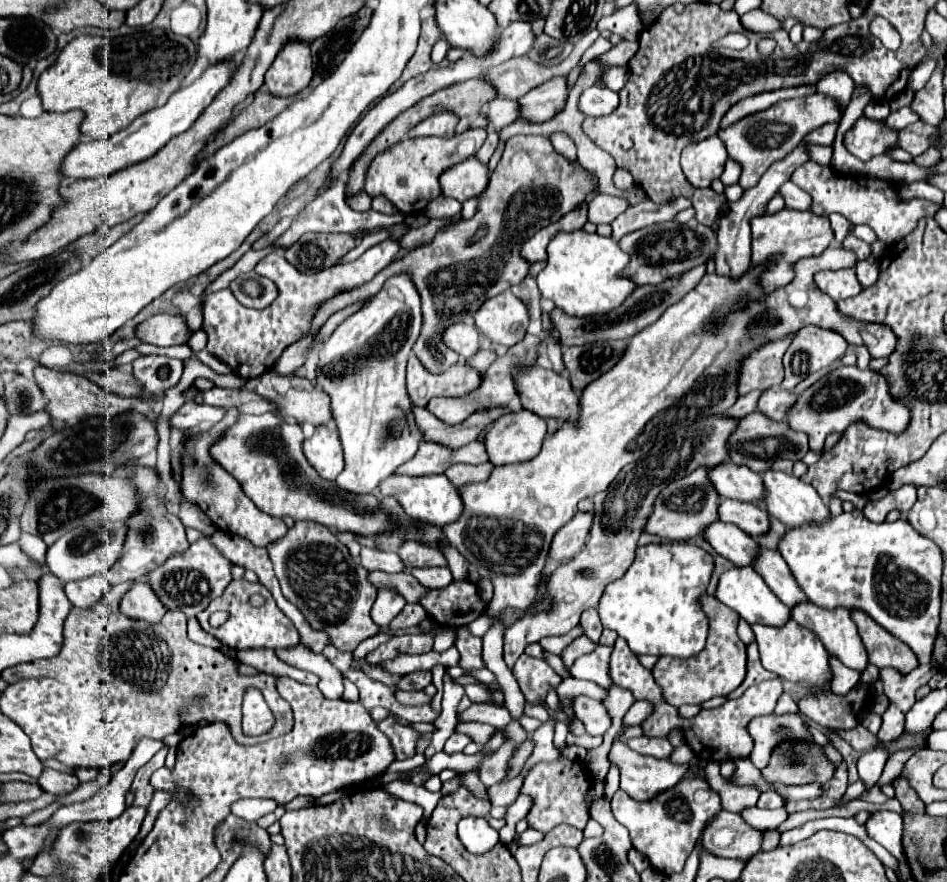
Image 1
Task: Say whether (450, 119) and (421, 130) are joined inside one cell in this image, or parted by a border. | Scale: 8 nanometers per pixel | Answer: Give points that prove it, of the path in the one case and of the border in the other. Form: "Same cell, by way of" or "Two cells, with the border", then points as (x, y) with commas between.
Same cell, by way of (427, 131)

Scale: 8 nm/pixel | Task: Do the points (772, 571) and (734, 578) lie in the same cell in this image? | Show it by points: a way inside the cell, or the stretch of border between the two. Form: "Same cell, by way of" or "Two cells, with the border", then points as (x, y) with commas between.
Two cells, with the border (753, 566), (755, 571), (763, 576), (764, 582), (775, 592), (775, 595), (787, 607), (792, 608)

